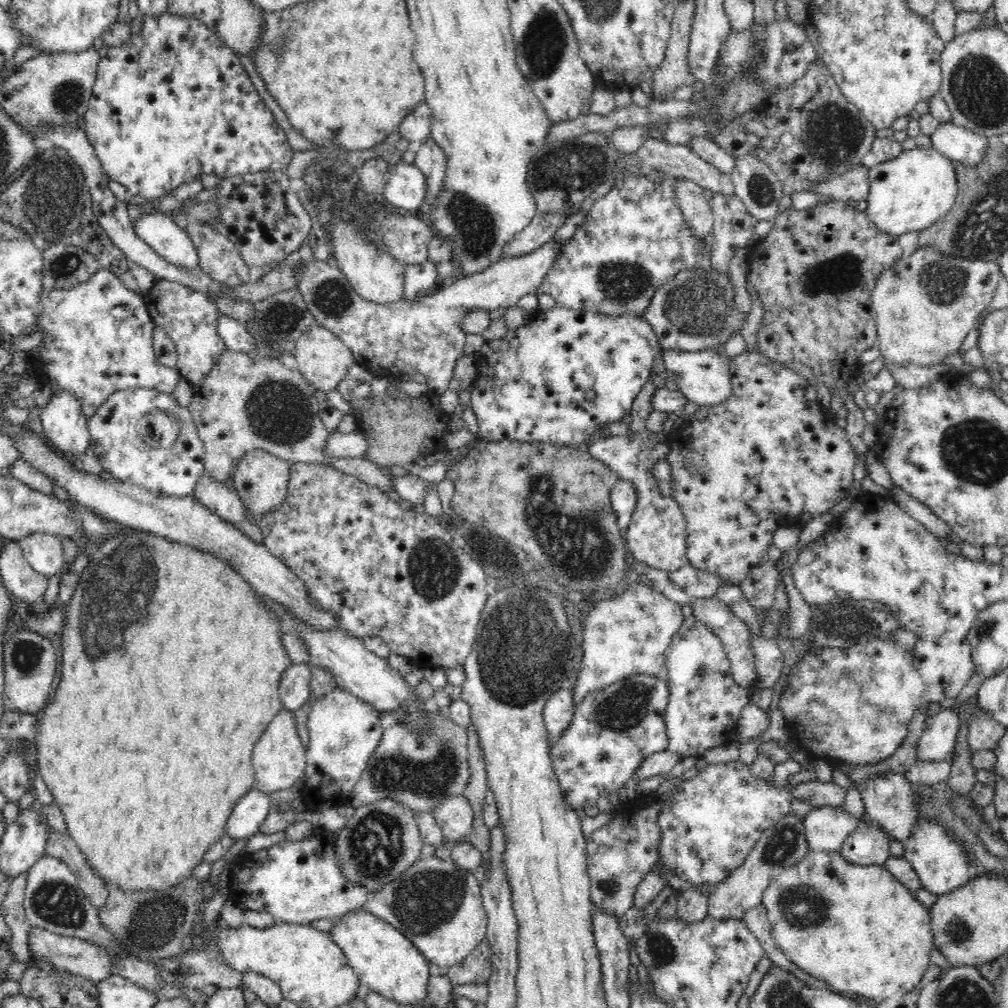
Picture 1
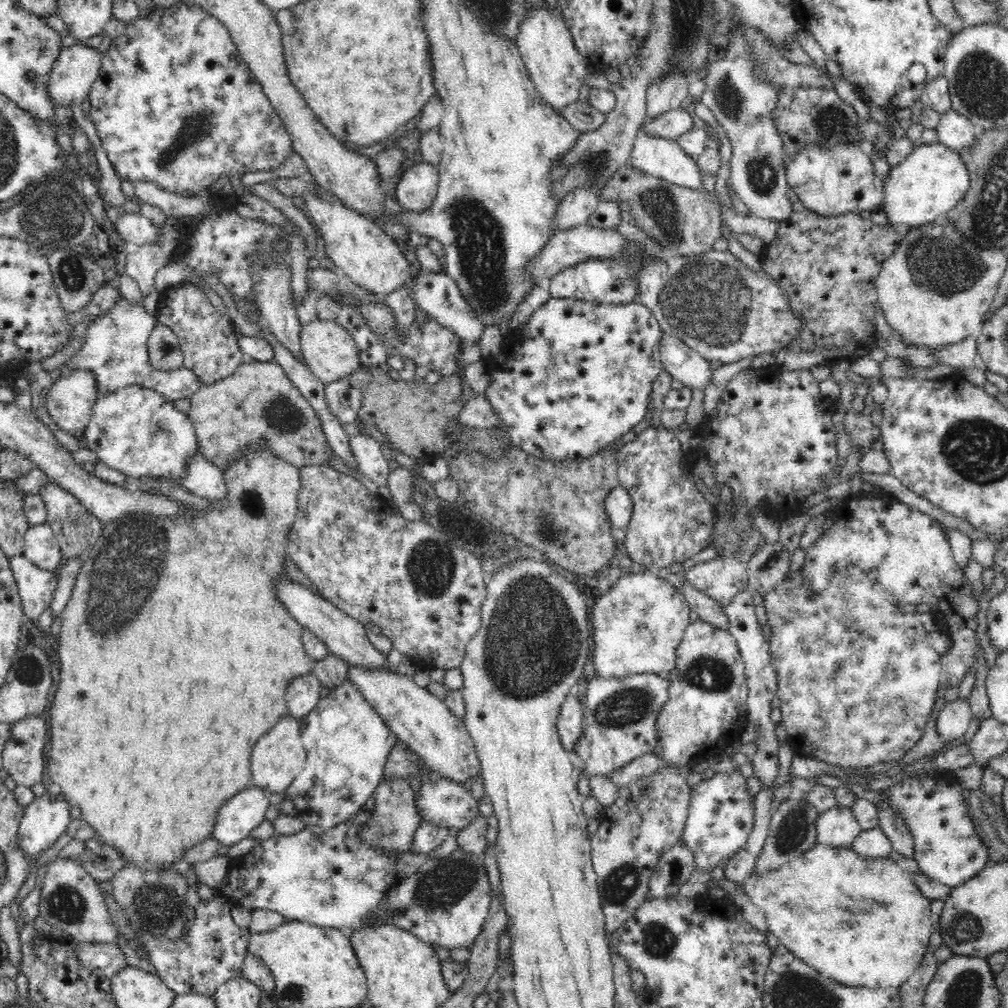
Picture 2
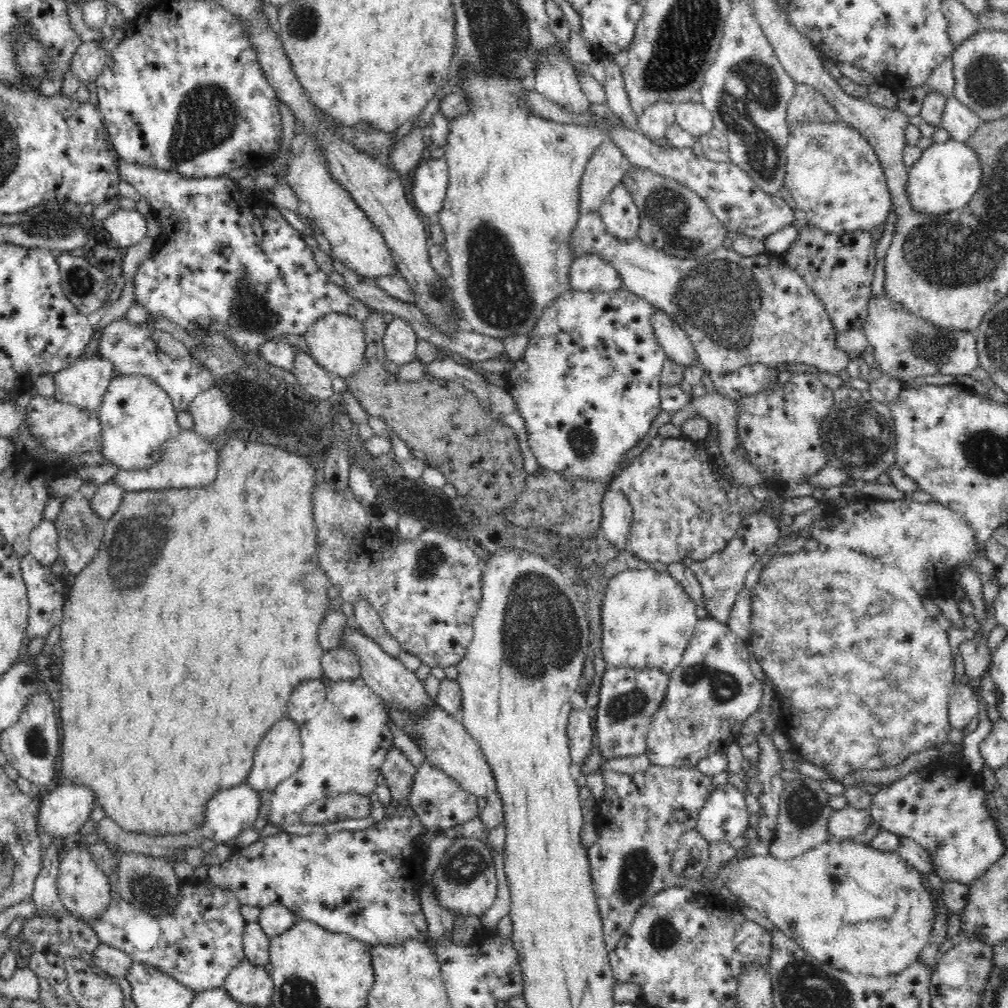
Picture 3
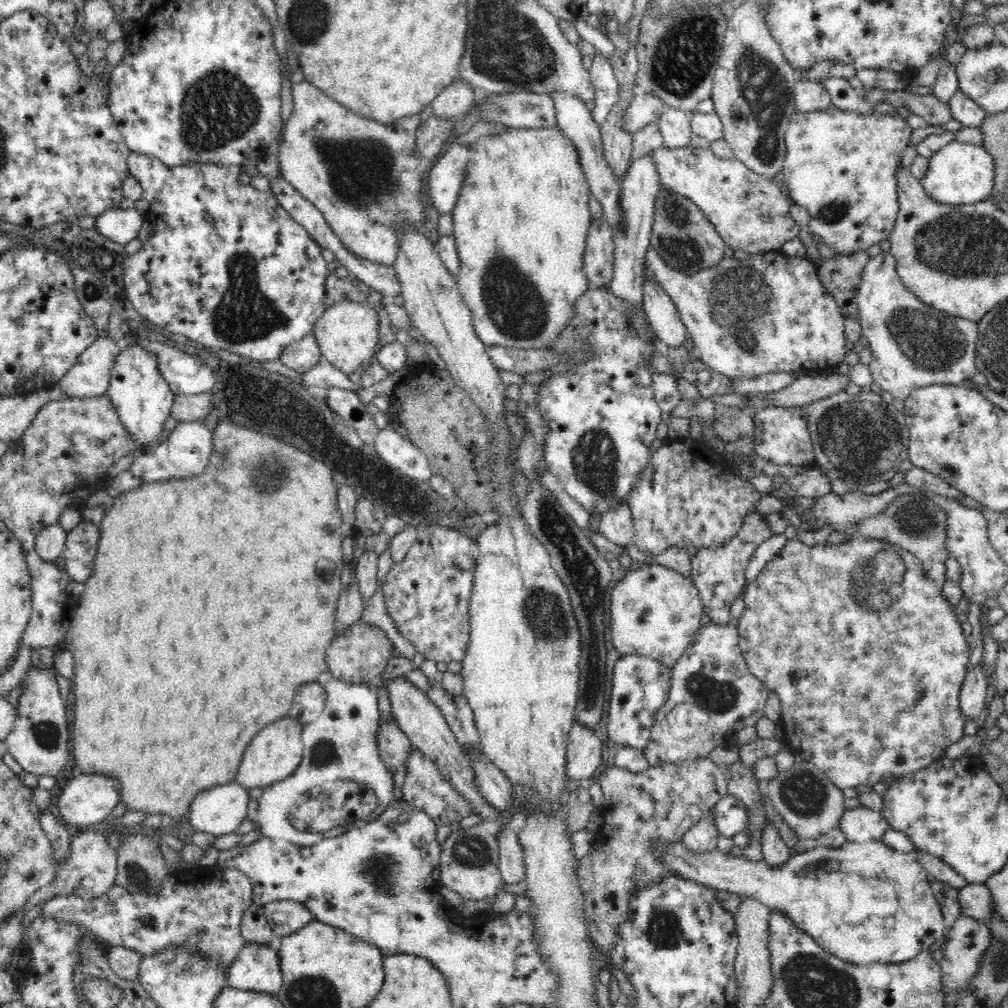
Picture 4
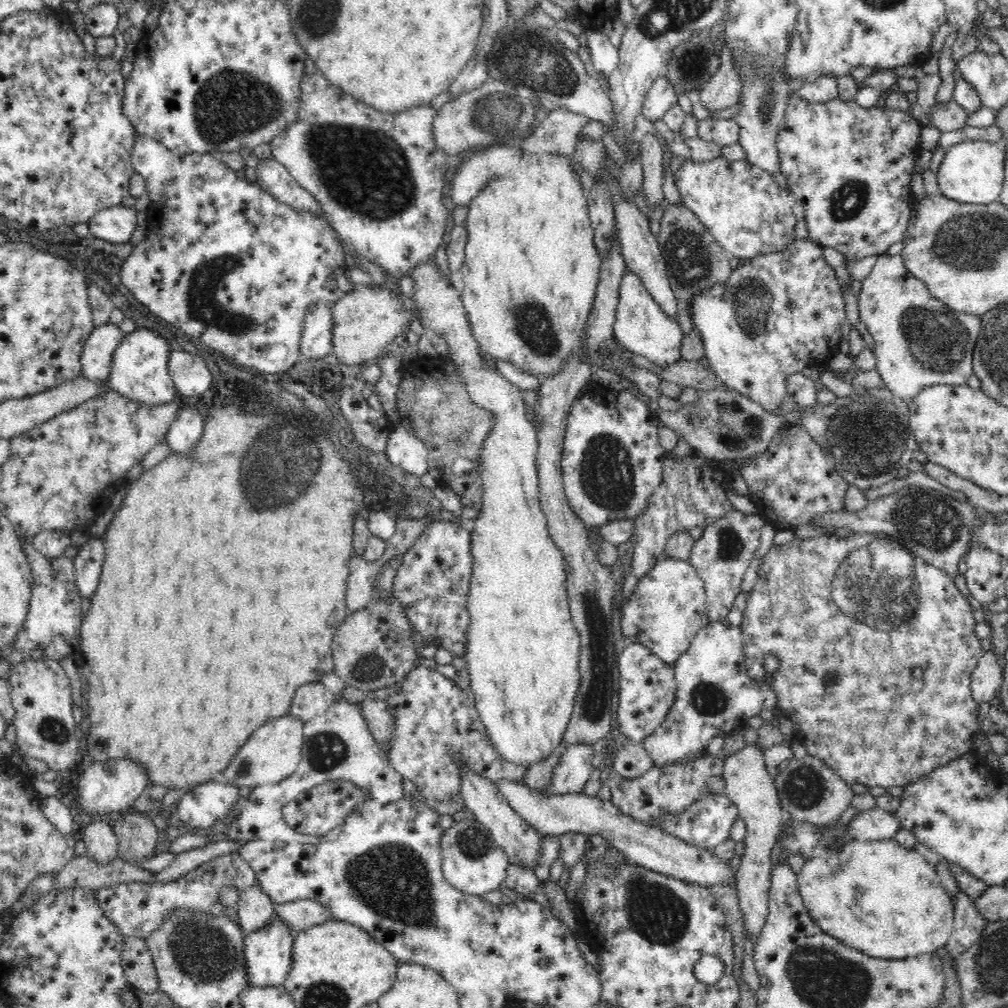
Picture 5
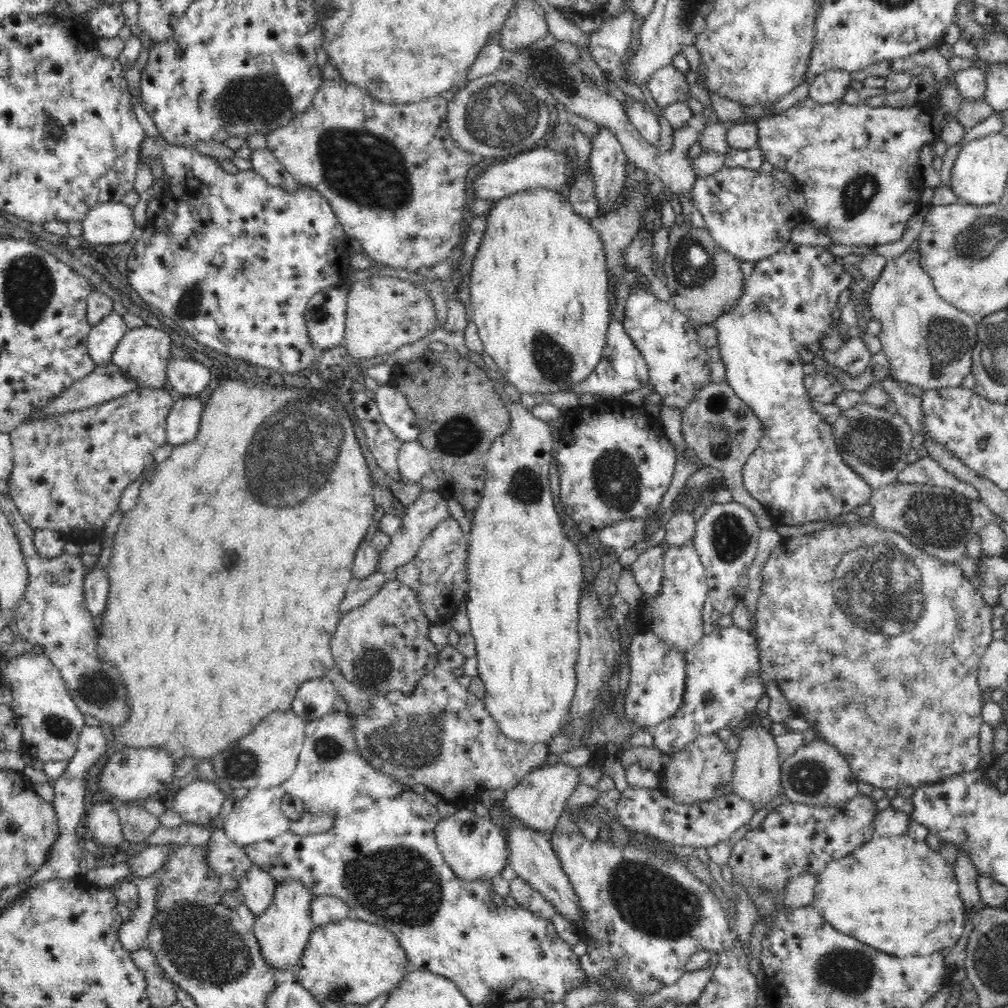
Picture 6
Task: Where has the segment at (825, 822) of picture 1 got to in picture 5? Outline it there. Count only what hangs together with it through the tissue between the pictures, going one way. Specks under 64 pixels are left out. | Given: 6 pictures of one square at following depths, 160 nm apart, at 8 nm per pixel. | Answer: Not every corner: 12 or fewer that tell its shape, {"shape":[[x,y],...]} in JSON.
{"shape":[[877,806],[859,811],[849,824],[854,841],[888,840],[900,823]]}

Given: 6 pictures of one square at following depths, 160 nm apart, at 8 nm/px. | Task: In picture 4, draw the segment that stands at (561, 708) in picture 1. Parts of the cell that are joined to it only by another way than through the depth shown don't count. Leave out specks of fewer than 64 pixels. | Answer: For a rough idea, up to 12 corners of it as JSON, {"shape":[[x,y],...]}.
{"shape":[[575,722],[567,780],[587,784],[602,762],[602,740]]}

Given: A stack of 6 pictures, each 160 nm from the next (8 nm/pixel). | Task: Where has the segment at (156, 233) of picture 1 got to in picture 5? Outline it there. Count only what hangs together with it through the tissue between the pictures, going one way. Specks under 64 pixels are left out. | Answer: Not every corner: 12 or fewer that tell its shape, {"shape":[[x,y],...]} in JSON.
{"shape":[[122,205],[100,210],[89,233],[106,242],[128,242],[137,210]]}

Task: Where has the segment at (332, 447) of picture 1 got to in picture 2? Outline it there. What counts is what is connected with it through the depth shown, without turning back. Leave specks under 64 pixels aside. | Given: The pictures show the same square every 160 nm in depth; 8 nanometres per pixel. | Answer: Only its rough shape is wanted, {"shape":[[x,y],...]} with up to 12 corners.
{"shape":[[370,435],[349,436],[362,474],[385,494],[389,470],[380,443]]}

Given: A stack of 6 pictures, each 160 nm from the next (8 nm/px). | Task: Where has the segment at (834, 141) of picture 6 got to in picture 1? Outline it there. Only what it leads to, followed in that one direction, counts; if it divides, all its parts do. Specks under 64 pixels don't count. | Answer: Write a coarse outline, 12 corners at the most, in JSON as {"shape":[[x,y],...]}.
{"shape":[[862,164],[828,176],[810,191],[820,202],[867,200],[868,171]]}

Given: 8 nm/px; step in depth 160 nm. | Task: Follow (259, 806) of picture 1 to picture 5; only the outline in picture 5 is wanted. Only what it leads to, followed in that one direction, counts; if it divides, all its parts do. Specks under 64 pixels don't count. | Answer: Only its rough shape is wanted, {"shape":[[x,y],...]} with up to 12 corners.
{"shape":[[232,783],[194,786],[177,806],[182,827],[223,824],[238,798]]}

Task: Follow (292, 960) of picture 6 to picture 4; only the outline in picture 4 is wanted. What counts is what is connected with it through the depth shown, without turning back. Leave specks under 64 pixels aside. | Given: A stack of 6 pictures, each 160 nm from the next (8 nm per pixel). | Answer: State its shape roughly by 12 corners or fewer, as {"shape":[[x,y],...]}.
{"shape":[[281,939],[248,942],[227,986],[277,995]]}

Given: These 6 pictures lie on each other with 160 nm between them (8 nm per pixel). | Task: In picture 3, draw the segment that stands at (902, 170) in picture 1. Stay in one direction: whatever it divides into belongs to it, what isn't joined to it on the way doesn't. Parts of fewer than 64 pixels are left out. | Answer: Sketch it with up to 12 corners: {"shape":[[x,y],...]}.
{"shape":[[967,142],[932,143],[908,169],[912,209],[943,220],[982,169]]}

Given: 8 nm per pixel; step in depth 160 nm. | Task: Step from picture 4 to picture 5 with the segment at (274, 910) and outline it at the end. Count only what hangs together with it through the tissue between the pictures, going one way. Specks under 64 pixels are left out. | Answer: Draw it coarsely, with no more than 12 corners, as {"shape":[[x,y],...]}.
{"shape":[[315,900],[275,904],[275,916],[297,935],[331,918]]}

